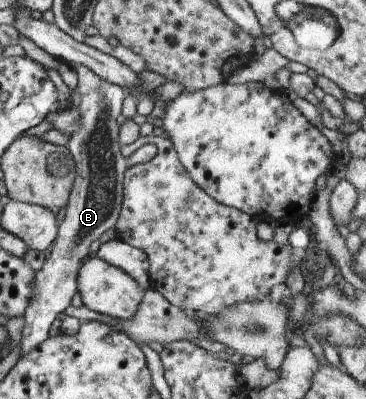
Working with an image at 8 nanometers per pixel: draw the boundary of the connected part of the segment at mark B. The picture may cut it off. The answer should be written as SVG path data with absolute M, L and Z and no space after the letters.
M83 65L71 67L77 73L75 93L79 95L78 100L75 102L77 109L79 109L79 129L73 135L70 135L68 137L69 141L67 141L69 157L72 158L75 167L75 179L73 179L71 193L69 193L69 199L67 199L67 205L65 205L63 219L57 223L56 238L51 245L50 251L45 254L41 268L34 273L33 289L31 289L31 297L29 297L29 303L27 303L24 311L23 330L18 342L21 355L25 355L27 351L45 341L51 323L59 313L69 306L71 297L77 291L77 271L83 265L82 261L91 256L89 246L93 241L99 239L105 231L111 228L114 229L121 209L123 173L127 171L125 167L131 163L127 159L121 159L117 133L117 117L121 113L121 101L125 99L127 93L118 85L103 81Z

